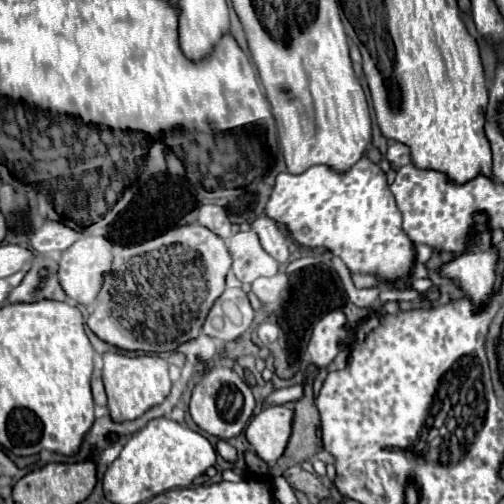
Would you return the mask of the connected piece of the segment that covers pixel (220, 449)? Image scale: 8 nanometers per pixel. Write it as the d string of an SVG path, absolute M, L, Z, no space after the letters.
M220 439L216 445L216 451L224 460L235 464L237 451L227 440Z

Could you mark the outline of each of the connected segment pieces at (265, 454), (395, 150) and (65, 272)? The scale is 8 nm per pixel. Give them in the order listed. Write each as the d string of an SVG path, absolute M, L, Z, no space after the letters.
M272 405L252 417L246 427L246 439L256 455L266 463L274 463L286 449L292 433L294 413L282 405Z
M392 143L392 145L388 147L386 159L398 169L398 167L410 163L410 147L404 145L404 143Z
M82 237L62 253L58 279L68 297L88 307L96 299L102 287L104 273L108 273L110 267L112 267L112 243L106 237Z

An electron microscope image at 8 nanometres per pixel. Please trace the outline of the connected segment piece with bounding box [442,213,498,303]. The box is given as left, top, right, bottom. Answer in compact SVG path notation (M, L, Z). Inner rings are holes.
M478 213L476 221L478 227L472 249L462 253L456 261L448 263L442 269L442 275L454 279L472 301L482 303L490 297L494 289L494 269L498 253L490 245L490 233L486 231L486 217Z

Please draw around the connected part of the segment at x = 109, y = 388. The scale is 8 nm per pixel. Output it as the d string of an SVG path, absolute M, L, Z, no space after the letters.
M106 351L102 355L104 369L102 379L108 395L108 411L114 421L136 419L146 413L150 407L162 403L170 393L170 377L168 377L168 361L160 355L138 355L128 357L120 353Z

